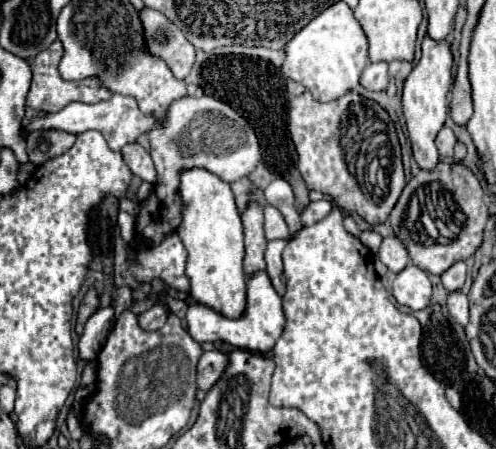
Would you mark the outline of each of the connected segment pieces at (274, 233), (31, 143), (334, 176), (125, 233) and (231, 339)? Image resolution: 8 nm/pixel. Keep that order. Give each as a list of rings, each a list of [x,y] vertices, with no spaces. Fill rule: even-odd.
[[[265,206],[265,238],[281,240],[289,236],[289,228],[281,213],[273,206]]]
[[[31,132],[27,136],[27,154],[35,166],[41,166],[45,160],[67,152],[75,144],[77,136],[69,132]]]
[[[353,90],[333,102],[317,102],[311,92],[303,92],[289,102],[289,132],[299,154],[299,172],[311,190],[331,196],[339,208],[357,212],[371,226],[389,218],[401,190],[405,188],[405,176],[395,126],[377,102],[363,98]]]
[[[120,211],[117,219],[117,226],[120,230],[121,237],[129,245],[129,242],[134,238],[135,219],[126,212]]]
[[[263,270],[247,276],[247,306],[245,306],[243,316],[231,320],[231,318],[225,318],[223,314],[215,312],[213,308],[209,308],[205,304],[199,304],[199,302],[191,302],[189,310],[187,310],[187,332],[199,344],[223,340],[235,348],[265,354],[275,346],[277,338],[283,332],[283,326],[285,326],[285,316],[283,316],[283,308],[281,308],[281,298],[273,290],[271,280]]]

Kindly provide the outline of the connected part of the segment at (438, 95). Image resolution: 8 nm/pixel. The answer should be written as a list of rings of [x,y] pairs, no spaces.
[[[429,36],[423,40],[423,56],[419,64],[411,70],[403,86],[403,114],[409,130],[409,140],[413,148],[413,158],[421,170],[435,170],[439,164],[439,152],[435,146],[435,136],[443,128],[447,118],[447,92],[451,88],[451,62],[447,42],[435,42]]]

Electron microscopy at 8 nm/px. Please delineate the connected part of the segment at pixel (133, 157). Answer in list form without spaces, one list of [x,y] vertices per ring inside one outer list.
[[[127,144],[121,150],[121,154],[125,158],[125,164],[131,168],[131,172],[135,176],[139,176],[141,180],[145,180],[149,184],[157,184],[155,164],[153,164],[149,152],[143,146],[139,146],[139,144]]]

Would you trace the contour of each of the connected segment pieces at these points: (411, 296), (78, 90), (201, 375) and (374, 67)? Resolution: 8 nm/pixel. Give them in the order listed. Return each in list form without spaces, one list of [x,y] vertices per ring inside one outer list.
[[[409,264],[401,270],[393,282],[393,296],[401,306],[411,310],[423,310],[431,300],[431,282],[425,270]]]
[[[55,40],[47,50],[39,52],[33,62],[31,62],[31,72],[33,72],[33,80],[31,80],[31,88],[27,94],[27,106],[37,110],[37,112],[59,112],[61,108],[65,108],[69,102],[87,102],[87,104],[95,104],[101,100],[107,100],[111,96],[111,92],[107,88],[103,88],[97,78],[85,78],[79,82],[67,82],[59,76],[59,60],[63,56],[63,46],[59,40]]]
[[[219,350],[203,352],[197,364],[197,386],[207,392],[219,380],[219,376],[223,376],[227,364],[229,364],[229,356],[225,352]]]
[[[371,62],[361,74],[361,86],[367,90],[385,90],[389,84],[387,62]]]

